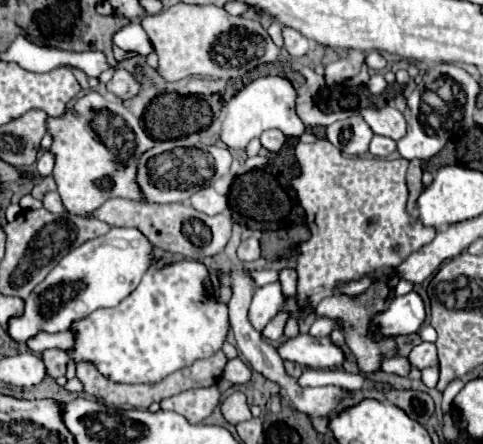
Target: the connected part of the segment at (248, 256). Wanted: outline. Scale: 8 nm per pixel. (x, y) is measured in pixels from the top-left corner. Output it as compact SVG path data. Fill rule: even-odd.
M256 238L244 240L240 244L240 248L238 248L238 258L242 262L254 262L254 260L258 260L260 258L260 244L258 244L258 240Z

